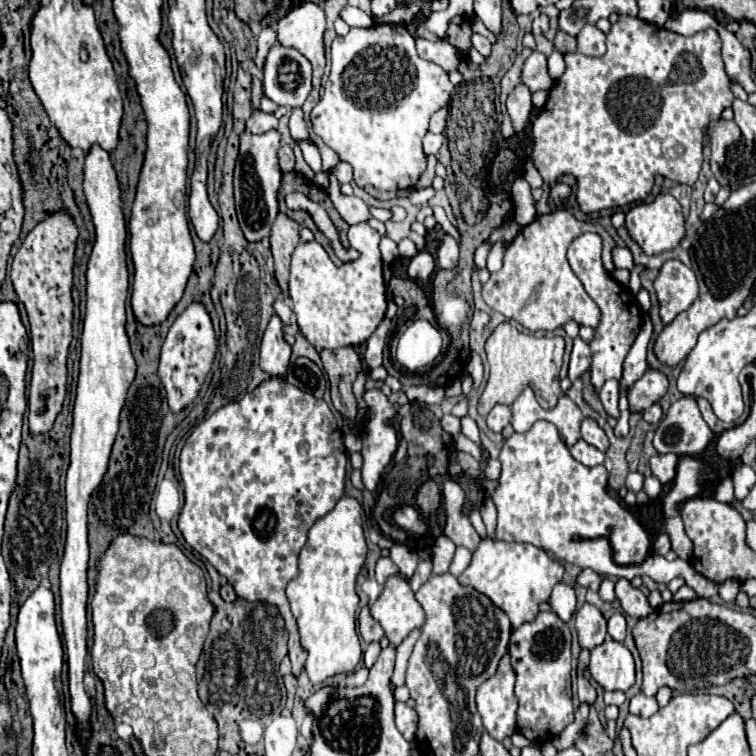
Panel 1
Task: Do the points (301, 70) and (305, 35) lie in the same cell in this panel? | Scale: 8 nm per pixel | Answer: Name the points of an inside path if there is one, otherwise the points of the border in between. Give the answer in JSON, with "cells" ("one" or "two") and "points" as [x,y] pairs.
{"cells":"two","points":[[278,43],[298,50],[302,56],[305,56],[310,61],[312,66],[312,91],[307,97],[307,101],[301,107]]}

